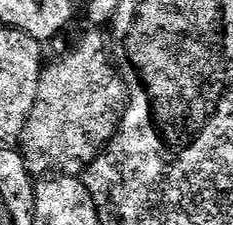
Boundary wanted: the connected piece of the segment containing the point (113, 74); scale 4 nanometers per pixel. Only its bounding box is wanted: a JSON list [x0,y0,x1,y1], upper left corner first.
[18,29,128,177]

